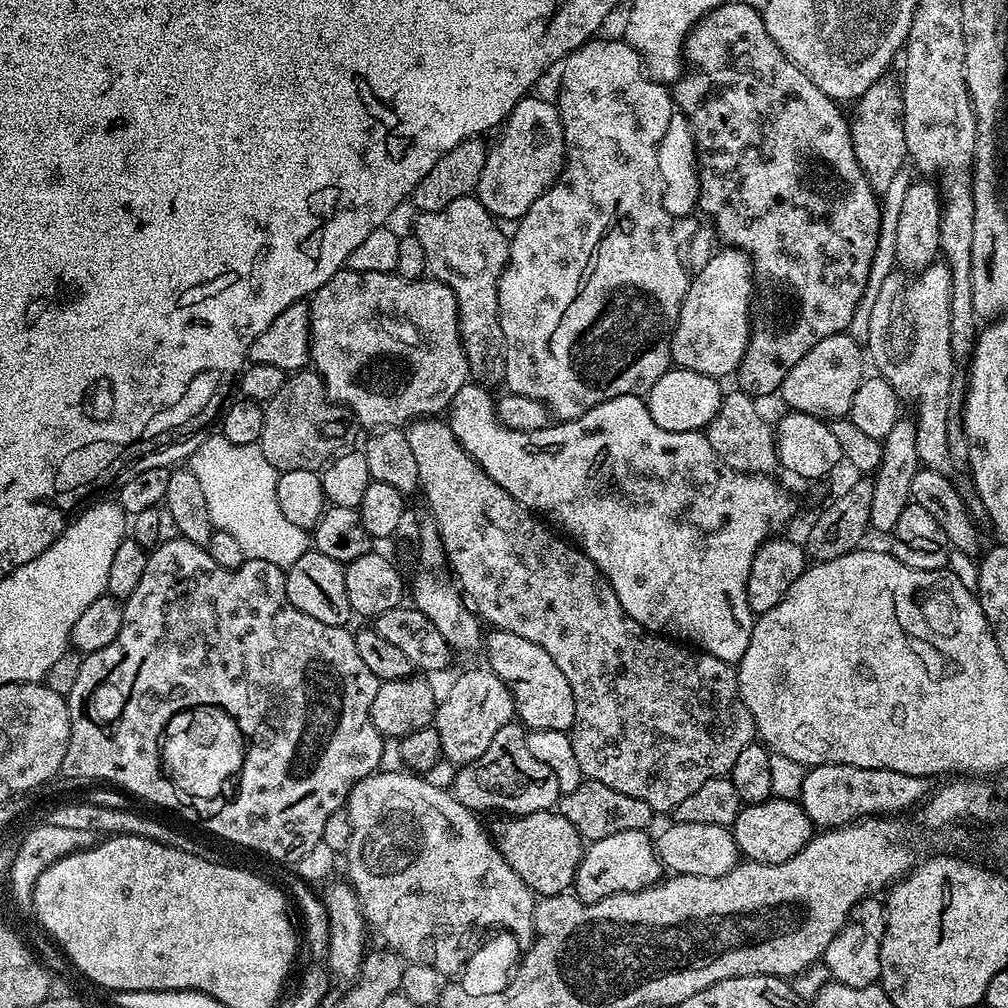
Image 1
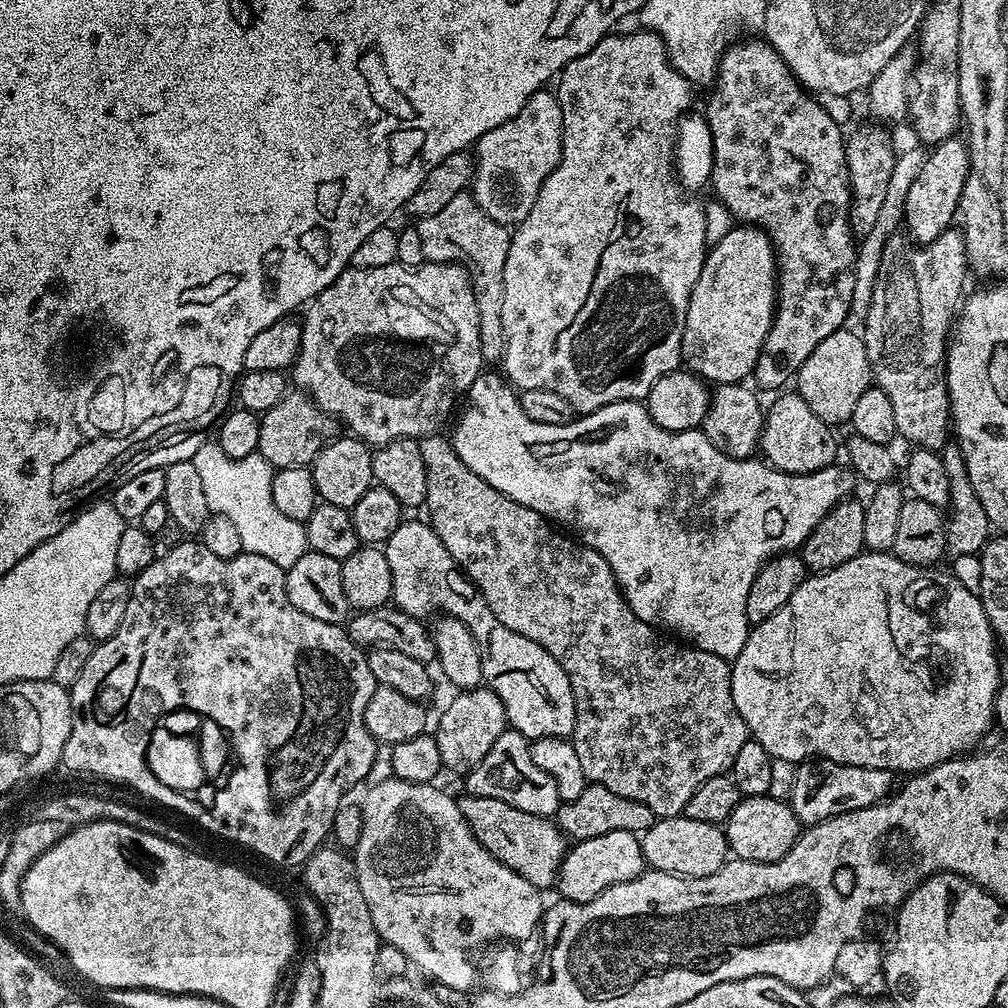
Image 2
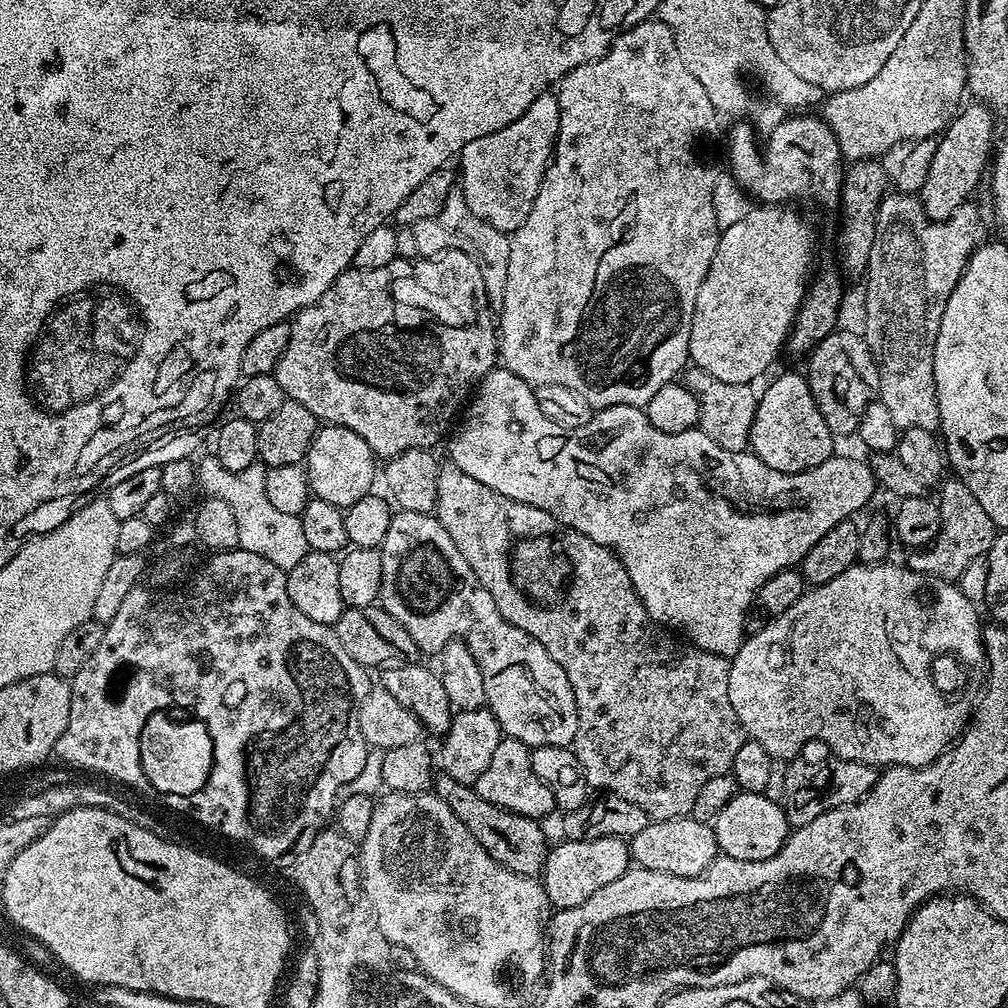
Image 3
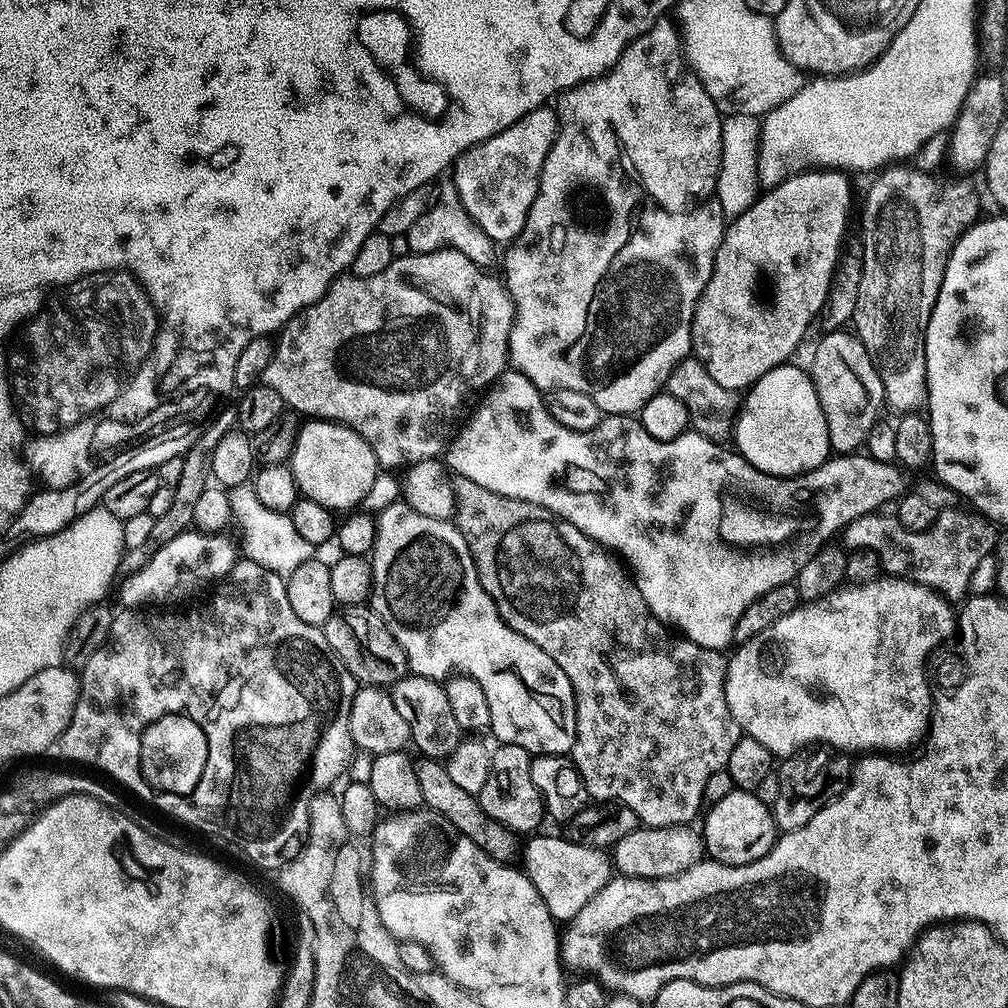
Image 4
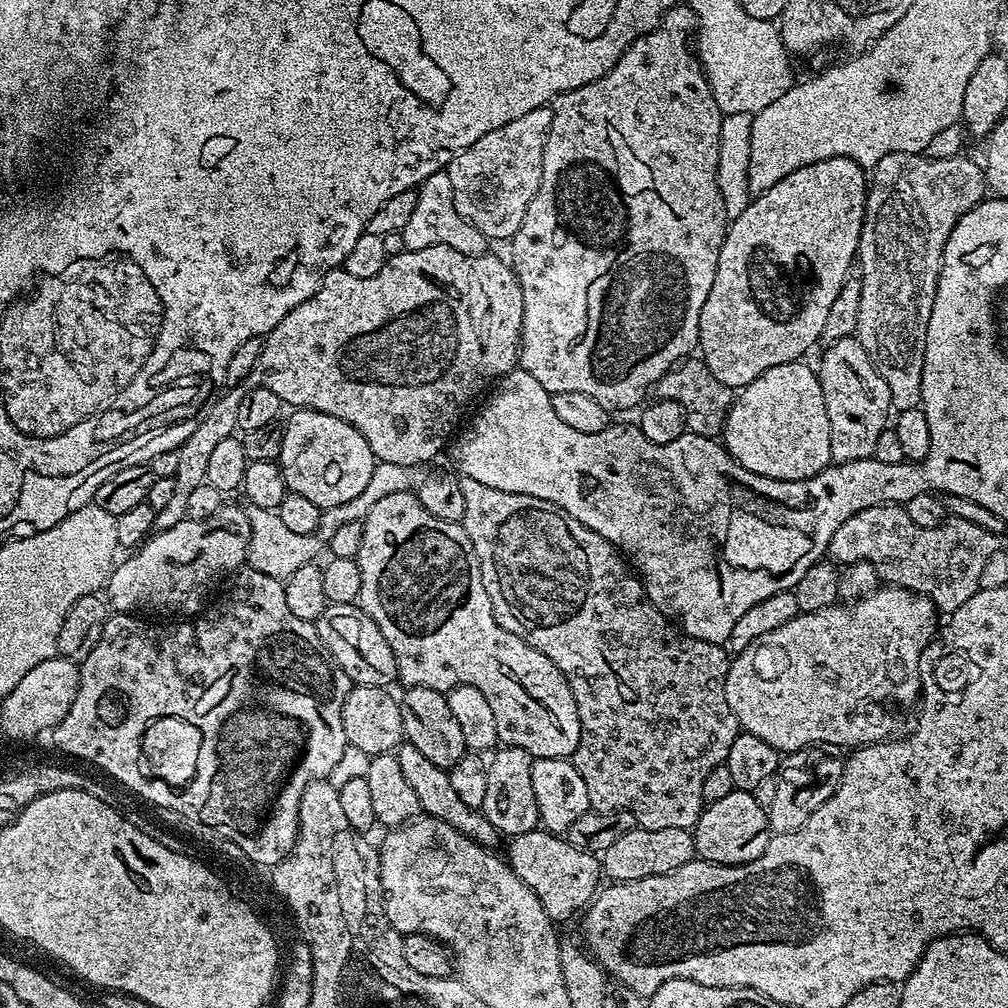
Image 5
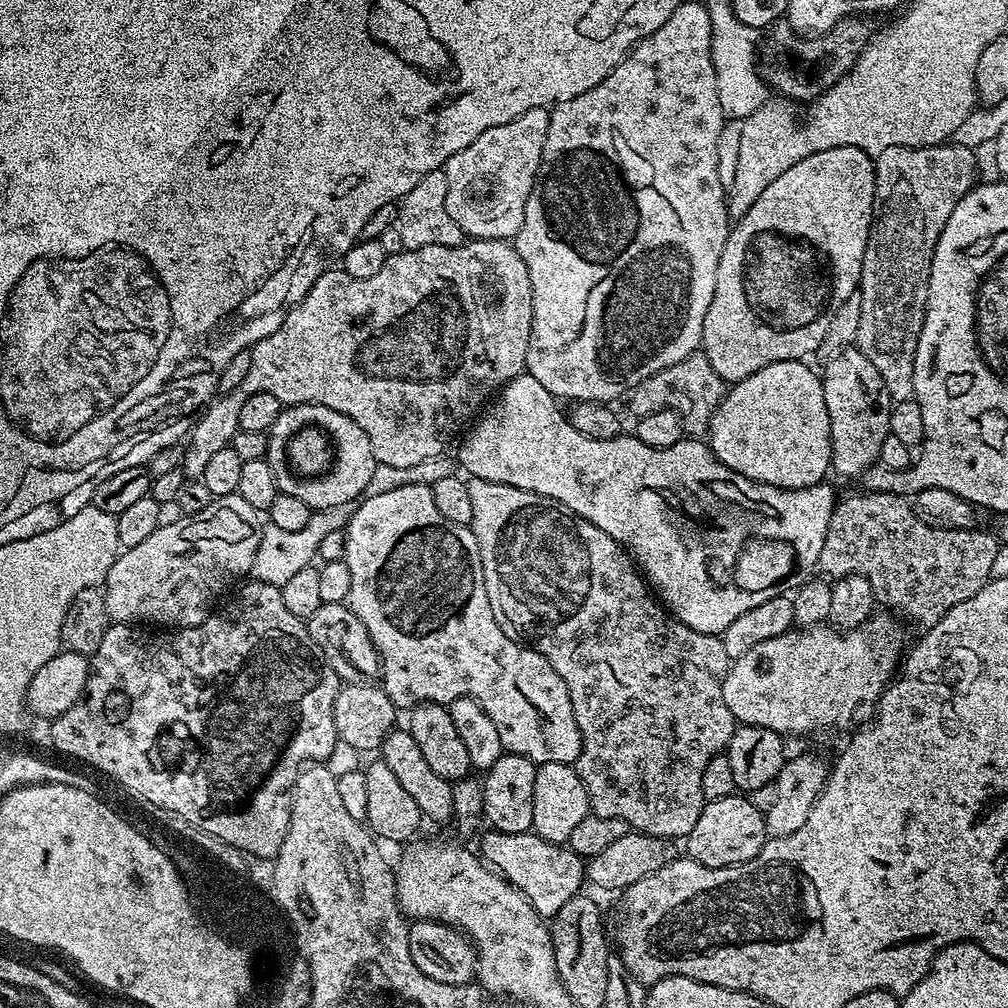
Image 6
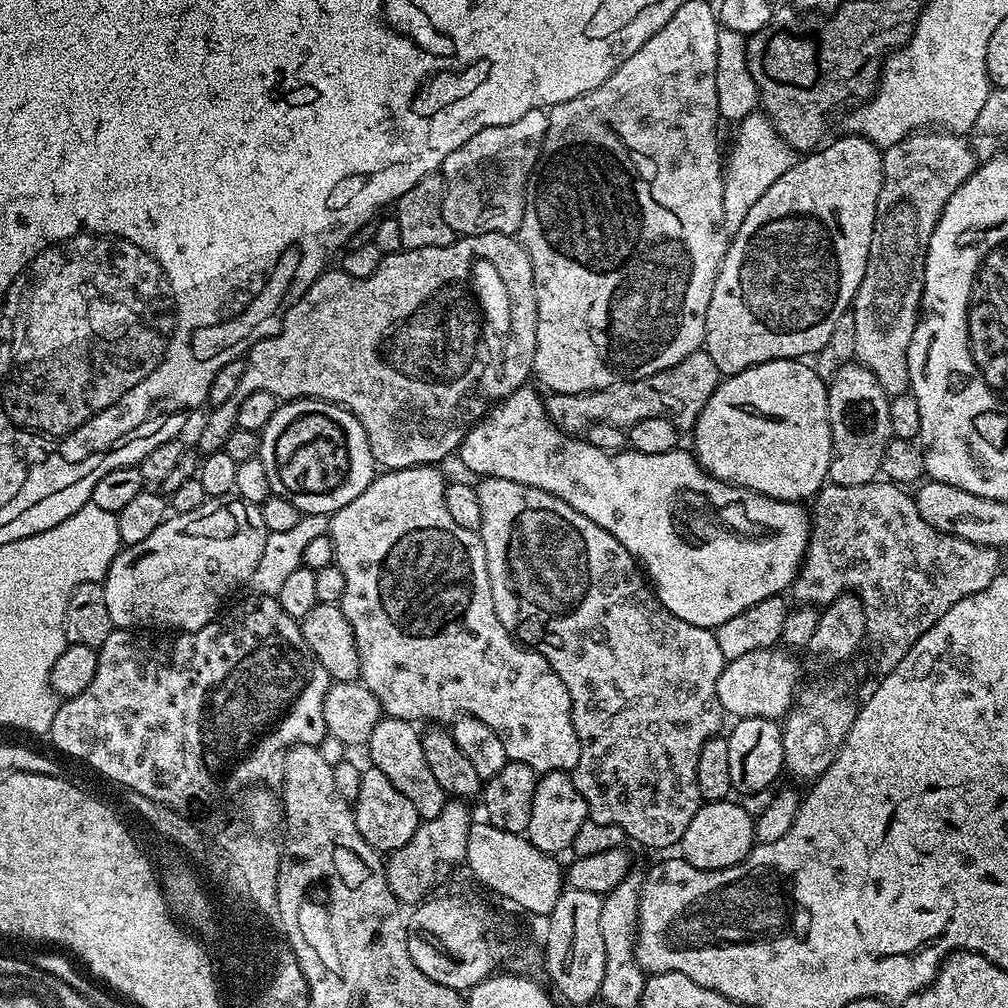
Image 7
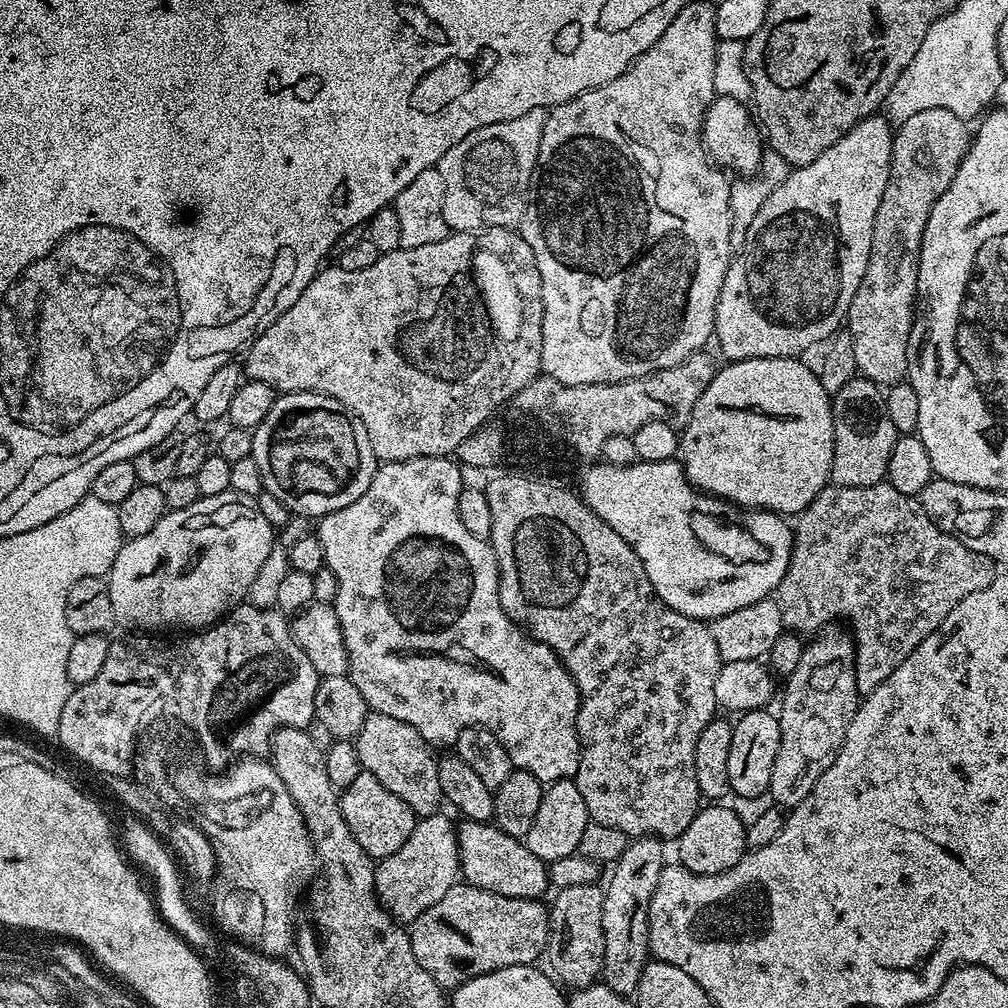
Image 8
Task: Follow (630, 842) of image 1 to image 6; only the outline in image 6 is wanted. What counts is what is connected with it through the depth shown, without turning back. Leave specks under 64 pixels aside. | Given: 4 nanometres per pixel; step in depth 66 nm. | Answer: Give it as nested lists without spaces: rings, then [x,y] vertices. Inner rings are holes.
[[[488,830],[484,840],[483,859],[509,884],[513,884],[540,916],[553,918],[566,902],[581,895],[583,888],[580,887],[586,884],[586,864],[582,857],[572,852],[571,848],[546,842],[538,838],[533,831],[510,834]]]

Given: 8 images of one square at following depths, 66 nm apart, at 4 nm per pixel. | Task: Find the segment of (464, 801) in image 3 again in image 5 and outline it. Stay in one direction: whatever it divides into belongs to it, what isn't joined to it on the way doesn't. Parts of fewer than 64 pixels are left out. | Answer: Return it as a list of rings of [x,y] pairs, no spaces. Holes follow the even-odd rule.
[[[407,742],[401,743],[394,754],[398,758],[398,766],[402,766],[402,774],[405,775],[406,782],[410,782],[414,794],[418,794],[420,811],[423,815],[433,816],[454,826],[458,831],[464,832],[466,838],[470,838],[475,844],[480,844],[486,849],[492,850],[497,847],[495,844],[502,840],[502,834],[484,816],[483,811],[466,806],[466,802],[458,798],[454,786],[450,786],[450,778],[445,769],[434,766],[434,762],[422,758],[422,753],[414,750],[414,746]]]

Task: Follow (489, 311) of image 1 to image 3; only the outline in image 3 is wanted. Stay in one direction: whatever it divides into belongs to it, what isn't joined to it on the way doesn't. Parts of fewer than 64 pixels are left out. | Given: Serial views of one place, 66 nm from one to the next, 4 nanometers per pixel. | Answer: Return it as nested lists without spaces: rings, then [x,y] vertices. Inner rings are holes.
[[[452,191],[438,214],[432,218],[424,218],[413,224],[411,228],[417,246],[417,257],[439,256],[441,252],[447,252],[450,248],[466,253],[476,260],[476,265],[480,268],[489,301],[503,301],[506,290],[506,269],[510,266],[509,233],[499,232],[497,228],[490,226],[490,222],[482,222],[482,218],[478,218],[478,214],[474,214],[470,206],[466,206],[463,192]]]

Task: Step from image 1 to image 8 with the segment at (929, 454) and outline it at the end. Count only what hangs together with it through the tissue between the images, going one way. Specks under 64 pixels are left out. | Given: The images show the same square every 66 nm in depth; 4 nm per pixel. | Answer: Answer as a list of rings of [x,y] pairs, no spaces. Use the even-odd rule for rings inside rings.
[[[941,108],[921,110],[919,114],[914,114],[914,118],[899,121],[892,137],[890,178],[886,182],[882,202],[878,202],[878,214],[874,218],[872,227],[872,245],[866,274],[850,302],[846,317],[846,330],[852,335],[856,371],[863,379],[872,380],[878,385],[891,386],[901,383],[907,377],[908,339],[914,313],[917,311],[916,291],[922,238],[926,222],[930,218],[930,210],[934,210],[934,202],[938,202],[938,198],[946,194],[950,182],[954,182],[954,174],[958,174],[958,166],[968,152],[970,143],[968,127],[961,116],[950,114],[950,110]]]

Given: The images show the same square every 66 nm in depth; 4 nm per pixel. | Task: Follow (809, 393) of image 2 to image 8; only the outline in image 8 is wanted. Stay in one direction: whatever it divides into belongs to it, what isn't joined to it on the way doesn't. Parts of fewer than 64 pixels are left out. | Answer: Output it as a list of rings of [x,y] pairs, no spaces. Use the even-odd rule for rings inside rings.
[[[853,378],[832,397],[832,421],[834,422],[834,454],[832,455],[833,485],[874,486],[887,477],[887,463],[898,437],[890,414],[886,414],[885,393],[881,385],[872,380]]]

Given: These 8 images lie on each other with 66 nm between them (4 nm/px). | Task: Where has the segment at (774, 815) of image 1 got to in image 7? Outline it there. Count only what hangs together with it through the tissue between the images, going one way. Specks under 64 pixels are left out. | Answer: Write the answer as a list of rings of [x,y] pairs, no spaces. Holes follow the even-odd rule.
[[[735,799],[709,800],[701,803],[698,814],[686,826],[678,845],[679,855],[698,870],[722,870],[740,864],[756,844],[754,818]]]

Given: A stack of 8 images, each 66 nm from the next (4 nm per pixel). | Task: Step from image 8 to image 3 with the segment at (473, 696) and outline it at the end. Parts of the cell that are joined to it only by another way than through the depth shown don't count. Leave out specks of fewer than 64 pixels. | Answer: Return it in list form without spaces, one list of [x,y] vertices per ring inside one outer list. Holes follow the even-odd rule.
[[[397,511],[378,551],[382,558],[379,607],[385,608],[403,626],[406,634],[414,638],[417,649],[421,653],[438,654],[449,640],[461,640],[470,654],[474,654],[478,670],[482,670],[487,707],[496,715],[501,733],[507,739],[522,742],[530,750],[538,746],[569,747],[578,730],[578,714],[574,690],[566,678],[566,670],[562,670],[562,666],[558,666],[558,662],[554,662],[554,658],[550,658],[550,654],[546,654],[544,647],[530,638],[526,630],[518,630],[518,626],[502,618],[498,606],[494,606],[494,598],[490,598],[490,590],[478,582],[474,570],[470,570],[470,562],[462,558],[462,550],[454,546],[454,538],[446,534],[435,515]]]

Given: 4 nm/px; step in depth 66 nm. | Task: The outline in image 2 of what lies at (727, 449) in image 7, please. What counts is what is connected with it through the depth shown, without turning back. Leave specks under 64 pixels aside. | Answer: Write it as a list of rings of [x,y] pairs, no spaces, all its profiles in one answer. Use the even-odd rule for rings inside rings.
[[[792,390],[788,391],[777,395],[777,400],[772,405],[770,403],[767,405],[759,447],[763,459],[779,472],[794,474],[817,472],[829,467],[836,456],[836,440],[832,437],[833,429],[823,424],[813,414],[810,406],[806,406],[806,402],[799,394]]]

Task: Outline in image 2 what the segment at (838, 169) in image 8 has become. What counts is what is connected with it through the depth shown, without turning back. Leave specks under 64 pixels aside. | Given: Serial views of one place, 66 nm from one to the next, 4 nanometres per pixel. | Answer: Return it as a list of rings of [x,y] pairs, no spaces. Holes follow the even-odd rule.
[[[733,226],[722,238],[722,242],[712,244],[709,247],[702,266],[702,274],[698,274],[698,282],[694,282],[694,290],[690,294],[690,306],[686,310],[686,326],[682,330],[682,346],[680,347],[680,359],[695,375],[718,384],[738,384],[747,381],[753,375],[755,364],[766,342],[767,332],[772,329],[772,317],[776,315],[778,307],[778,265],[776,262],[776,250],[772,247],[772,239],[760,228],[755,226]]]

